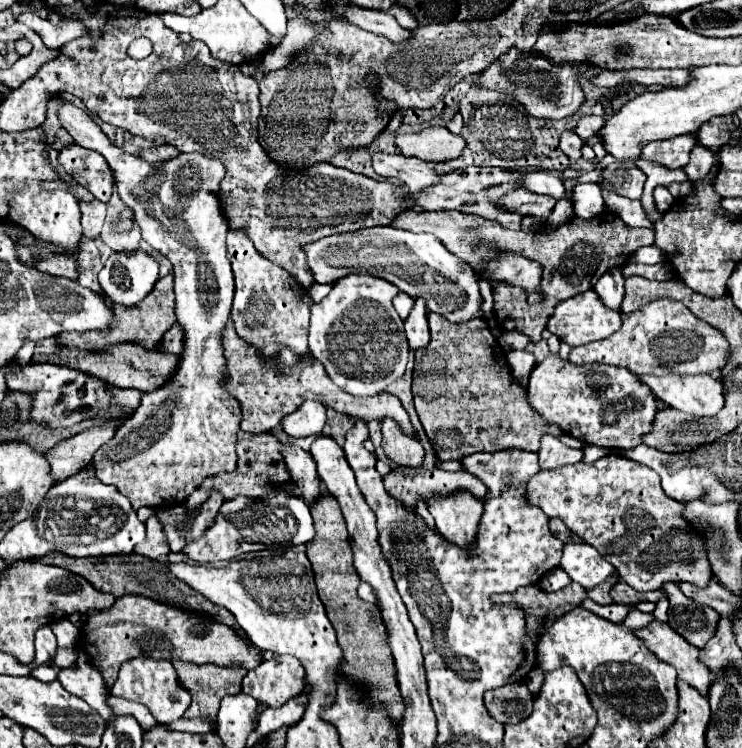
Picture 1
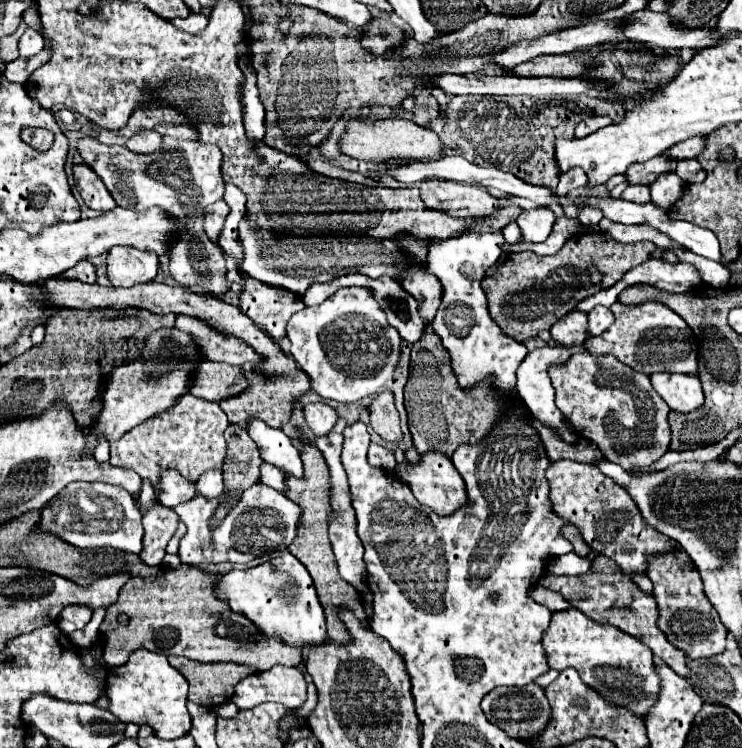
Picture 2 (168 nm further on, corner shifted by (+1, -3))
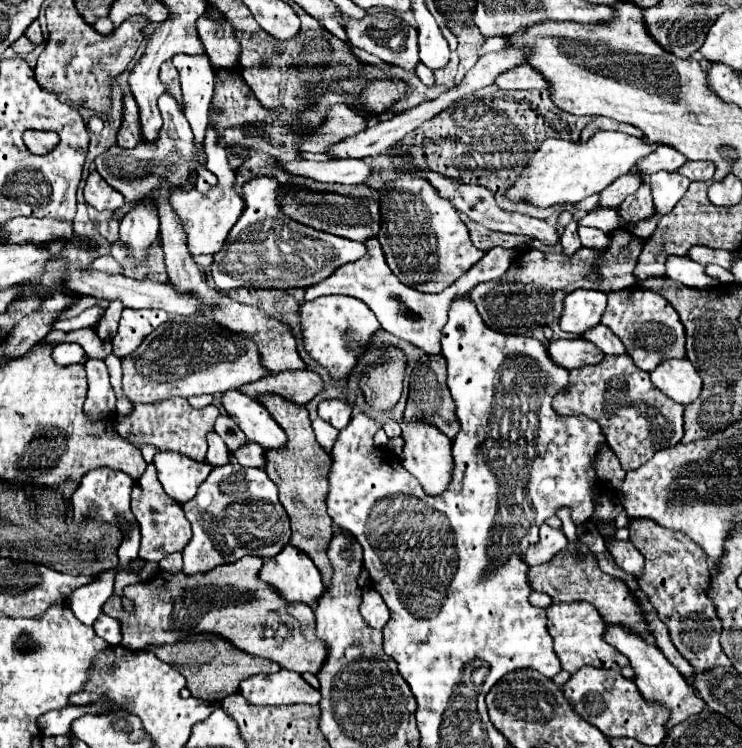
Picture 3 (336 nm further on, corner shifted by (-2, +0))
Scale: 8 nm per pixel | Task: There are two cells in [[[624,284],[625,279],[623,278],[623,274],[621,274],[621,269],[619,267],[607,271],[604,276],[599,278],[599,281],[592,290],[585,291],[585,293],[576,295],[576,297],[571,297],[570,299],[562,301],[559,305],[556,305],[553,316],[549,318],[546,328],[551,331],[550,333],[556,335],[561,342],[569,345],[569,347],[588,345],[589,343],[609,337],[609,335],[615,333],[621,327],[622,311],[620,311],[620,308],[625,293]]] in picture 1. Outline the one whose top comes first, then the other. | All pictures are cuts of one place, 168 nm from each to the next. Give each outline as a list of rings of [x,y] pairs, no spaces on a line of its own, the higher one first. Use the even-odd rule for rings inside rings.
[[[616,267],[601,276],[592,290],[595,291],[597,297],[601,298],[601,302],[607,308],[620,310],[625,293],[624,284],[625,279],[621,274],[621,269]]]
[[[589,290],[556,305],[546,328],[569,347],[579,347],[605,339],[618,331],[621,327],[621,315],[622,311],[607,308],[595,291]]]

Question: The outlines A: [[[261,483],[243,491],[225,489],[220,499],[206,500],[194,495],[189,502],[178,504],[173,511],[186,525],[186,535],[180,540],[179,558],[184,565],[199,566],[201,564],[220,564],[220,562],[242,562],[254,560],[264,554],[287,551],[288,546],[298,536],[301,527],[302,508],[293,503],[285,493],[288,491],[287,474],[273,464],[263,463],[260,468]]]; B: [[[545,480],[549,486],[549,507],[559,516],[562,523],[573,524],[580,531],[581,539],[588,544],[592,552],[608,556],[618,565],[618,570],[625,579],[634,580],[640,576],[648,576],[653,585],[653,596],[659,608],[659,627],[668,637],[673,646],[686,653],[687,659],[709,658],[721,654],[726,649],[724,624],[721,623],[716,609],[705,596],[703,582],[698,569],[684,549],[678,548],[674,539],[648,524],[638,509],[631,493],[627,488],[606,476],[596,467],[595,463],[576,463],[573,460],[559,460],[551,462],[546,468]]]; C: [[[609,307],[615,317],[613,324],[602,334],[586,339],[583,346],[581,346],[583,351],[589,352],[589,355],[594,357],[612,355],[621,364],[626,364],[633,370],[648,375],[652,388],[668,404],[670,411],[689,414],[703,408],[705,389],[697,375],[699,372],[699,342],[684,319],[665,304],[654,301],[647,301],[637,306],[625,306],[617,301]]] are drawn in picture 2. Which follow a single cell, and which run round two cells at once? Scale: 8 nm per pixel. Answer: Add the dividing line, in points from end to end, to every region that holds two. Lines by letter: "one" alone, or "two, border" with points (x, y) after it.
A: two, border (260, 483), (264, 483), (284, 494)
B: two, border (678, 548), (674, 555), (664, 554), (656, 556), (647, 567), (647, 575)
C: two, border (696, 375), (660, 371), (654, 372), (649, 376)

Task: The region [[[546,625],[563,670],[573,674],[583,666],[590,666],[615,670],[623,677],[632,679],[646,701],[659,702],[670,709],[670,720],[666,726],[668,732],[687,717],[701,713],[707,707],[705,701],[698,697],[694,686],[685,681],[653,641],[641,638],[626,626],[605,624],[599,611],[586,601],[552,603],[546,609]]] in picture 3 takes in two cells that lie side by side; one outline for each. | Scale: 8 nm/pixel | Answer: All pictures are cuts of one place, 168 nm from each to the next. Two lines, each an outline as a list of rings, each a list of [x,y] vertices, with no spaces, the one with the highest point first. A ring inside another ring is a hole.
[[[586,601],[574,603],[554,602],[546,609],[547,632],[552,637],[555,654],[560,661],[561,668],[573,674],[583,666],[596,667],[604,670],[615,670],[627,679],[633,679],[631,664],[622,653],[616,652],[603,638],[606,627],[599,611]]]
[[[608,624],[604,629],[603,638],[609,646],[615,648],[616,652],[627,657],[634,676],[632,680],[645,700],[659,702],[670,709],[670,720],[666,726],[668,732],[687,717],[701,713],[707,707],[705,701],[698,697],[694,686],[685,681],[679,670],[666,659],[653,641],[641,638],[638,633],[627,629],[626,626]]]

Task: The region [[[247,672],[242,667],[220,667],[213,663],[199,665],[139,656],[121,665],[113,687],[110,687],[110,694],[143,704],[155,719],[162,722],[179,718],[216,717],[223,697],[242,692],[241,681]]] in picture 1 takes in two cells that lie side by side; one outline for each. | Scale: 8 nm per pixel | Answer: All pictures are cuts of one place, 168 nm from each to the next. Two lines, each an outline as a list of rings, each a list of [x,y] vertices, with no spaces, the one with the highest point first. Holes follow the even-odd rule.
[[[139,656],[124,662],[113,687],[110,687],[110,694],[143,704],[155,719],[162,722],[184,718],[192,700],[191,693],[179,682],[172,662],[165,659],[157,660],[150,656]]]
[[[180,660],[171,662],[176,669],[179,682],[191,693],[191,706],[187,709],[184,718],[216,717],[223,697],[242,692],[241,681],[248,672],[242,667],[220,667],[213,663],[199,665]]]

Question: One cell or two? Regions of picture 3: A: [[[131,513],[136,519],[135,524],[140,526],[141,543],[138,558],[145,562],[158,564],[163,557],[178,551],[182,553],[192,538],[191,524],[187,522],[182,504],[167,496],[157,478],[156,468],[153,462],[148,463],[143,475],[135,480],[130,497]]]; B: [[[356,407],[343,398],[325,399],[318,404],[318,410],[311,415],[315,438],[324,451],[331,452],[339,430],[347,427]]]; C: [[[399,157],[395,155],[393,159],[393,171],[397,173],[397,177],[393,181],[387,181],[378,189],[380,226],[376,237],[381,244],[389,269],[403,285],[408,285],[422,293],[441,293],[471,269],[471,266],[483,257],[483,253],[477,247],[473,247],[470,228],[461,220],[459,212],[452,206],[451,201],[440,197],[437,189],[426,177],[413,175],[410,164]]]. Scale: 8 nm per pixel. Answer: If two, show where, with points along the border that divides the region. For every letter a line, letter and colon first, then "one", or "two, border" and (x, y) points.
A: one
B: two, border (316, 413), (327, 421), (338, 430)
C: one

